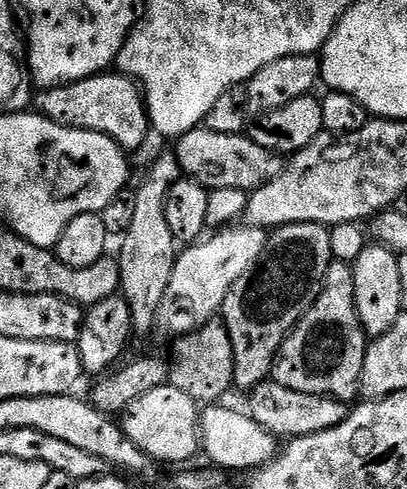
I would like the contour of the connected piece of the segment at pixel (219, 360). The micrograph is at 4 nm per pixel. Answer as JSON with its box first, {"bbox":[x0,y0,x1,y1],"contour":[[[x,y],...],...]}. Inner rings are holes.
{"bbox":[168,320,235,404],"contour":[[[214,320],[203,324],[195,332],[185,334],[172,343],[173,362],[169,366],[168,385],[187,392],[198,404],[217,404],[228,390],[234,389],[235,360],[231,348],[231,336],[224,321]]]}

